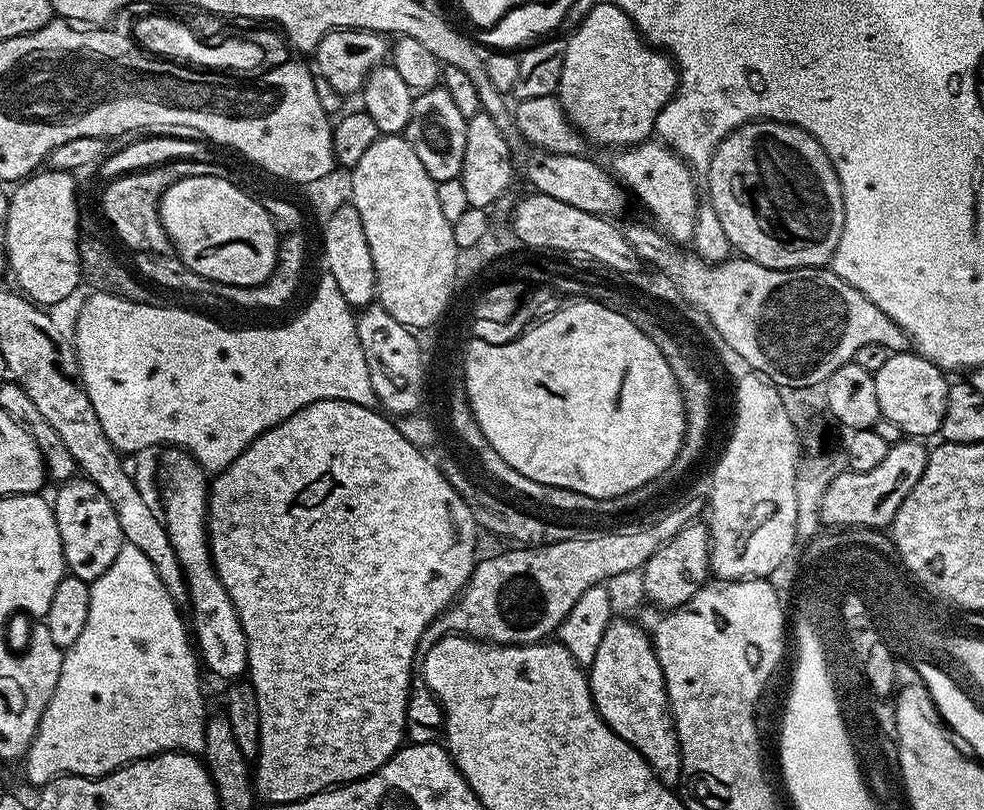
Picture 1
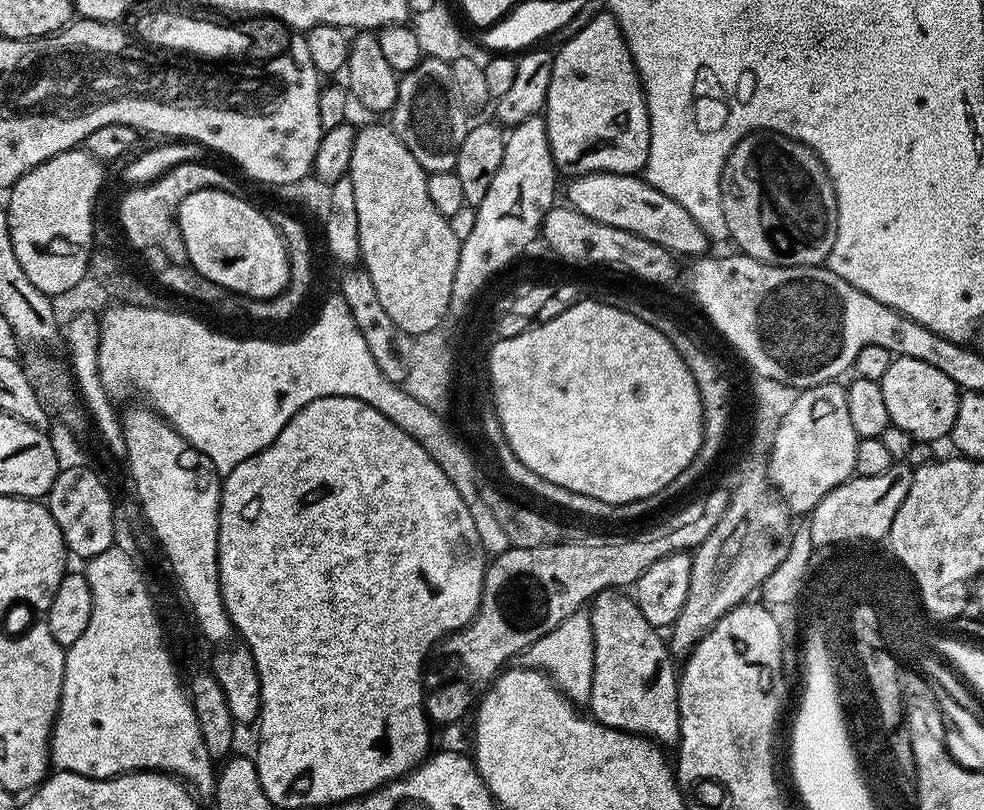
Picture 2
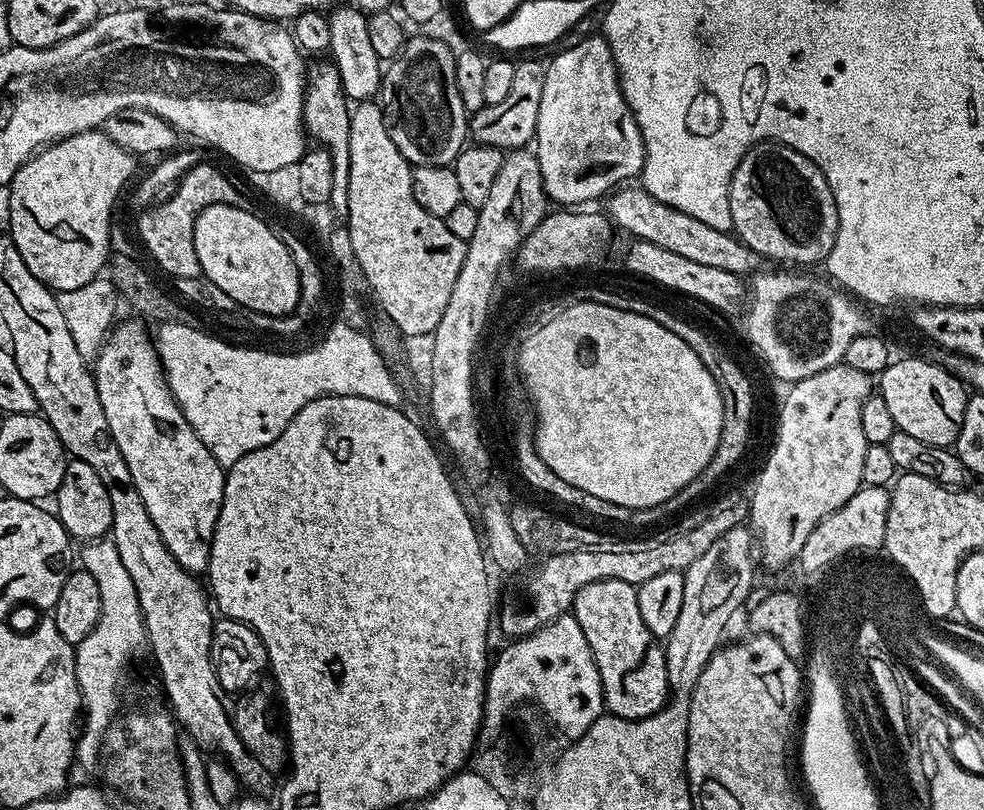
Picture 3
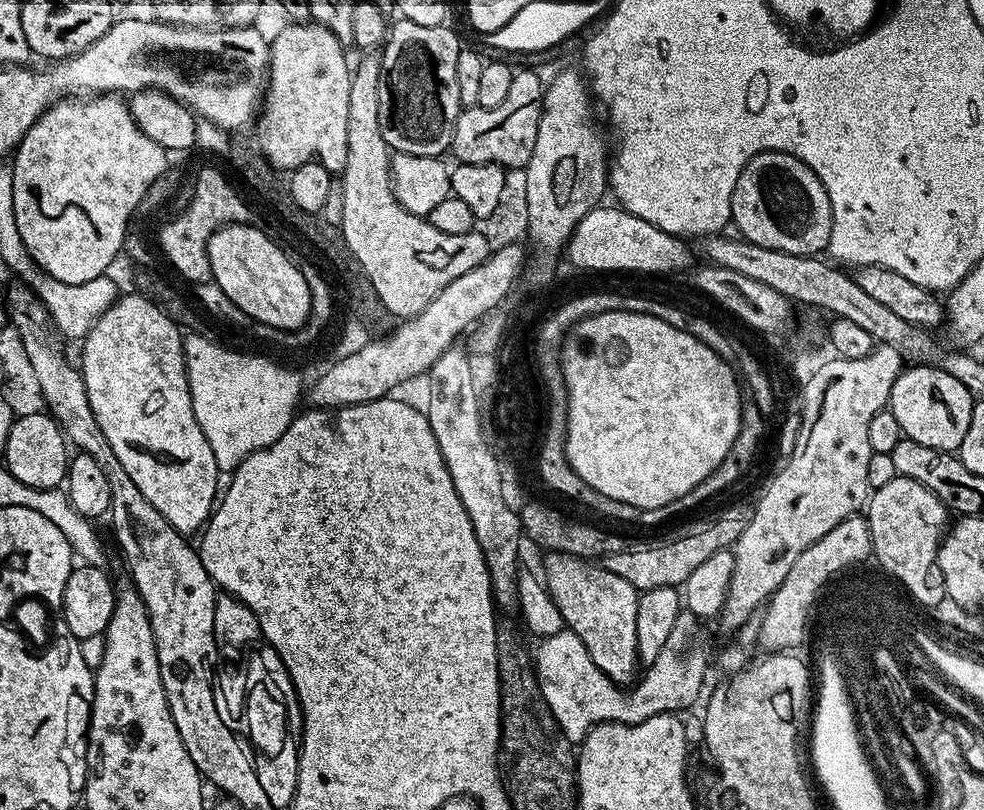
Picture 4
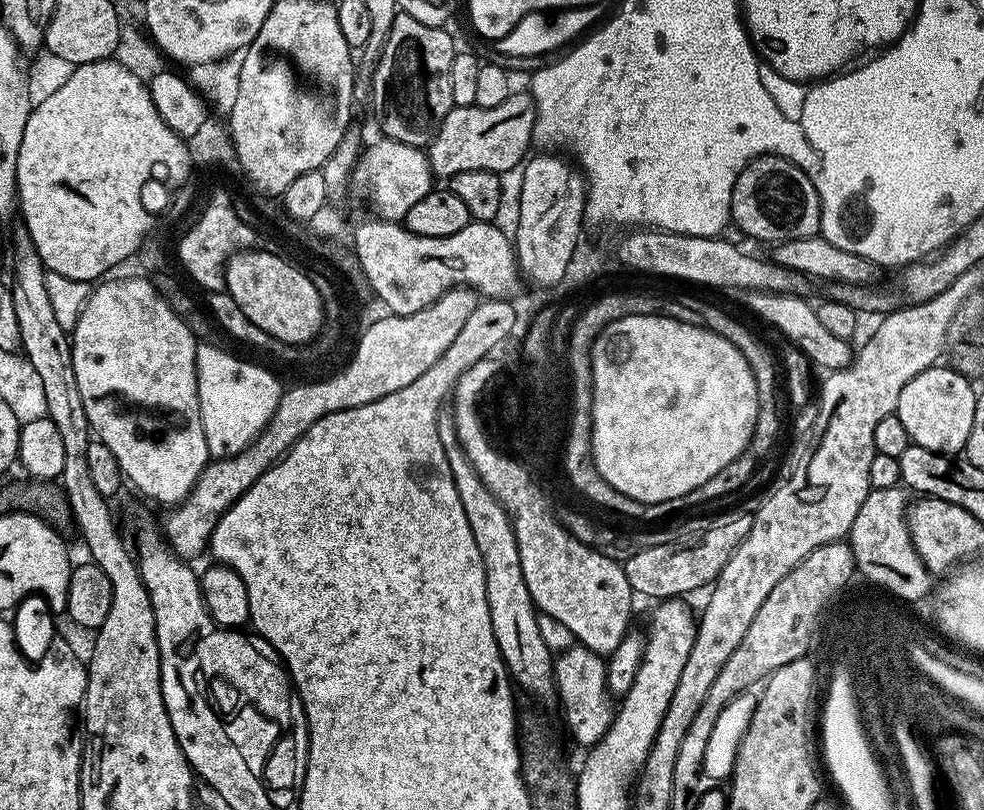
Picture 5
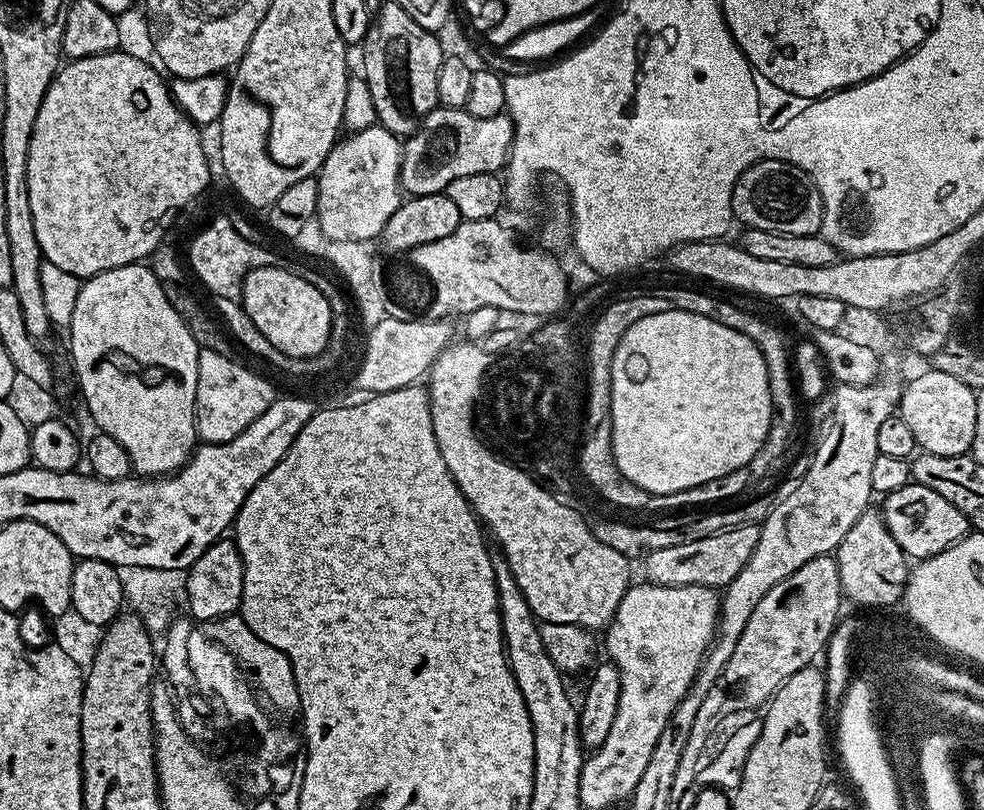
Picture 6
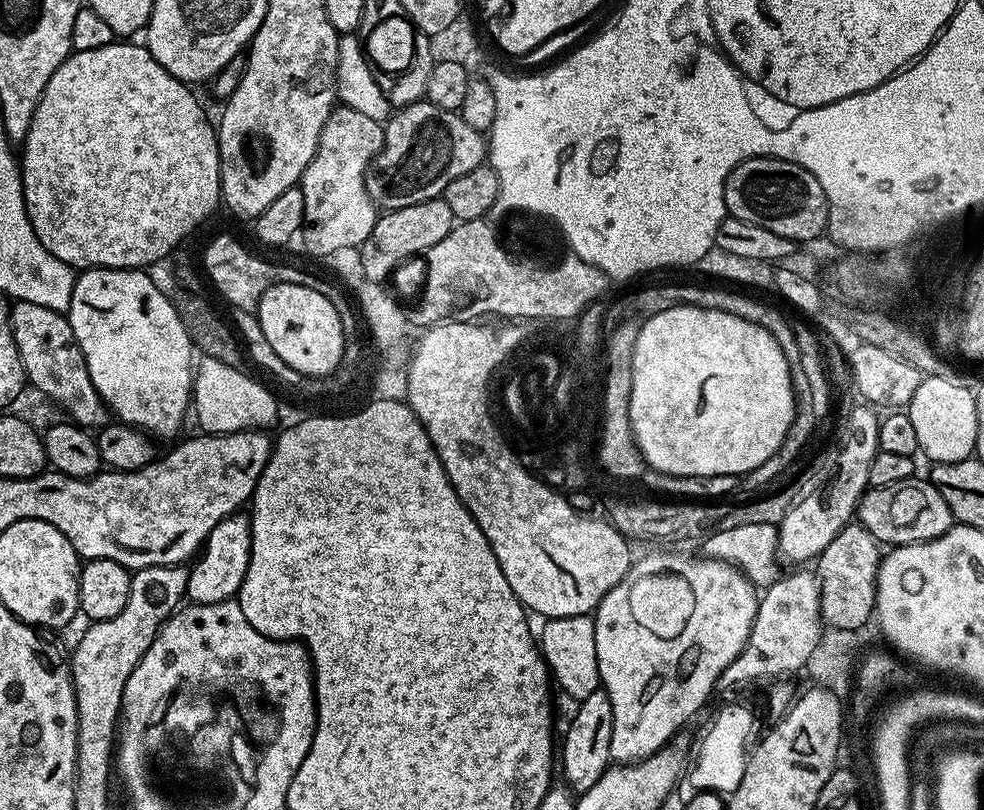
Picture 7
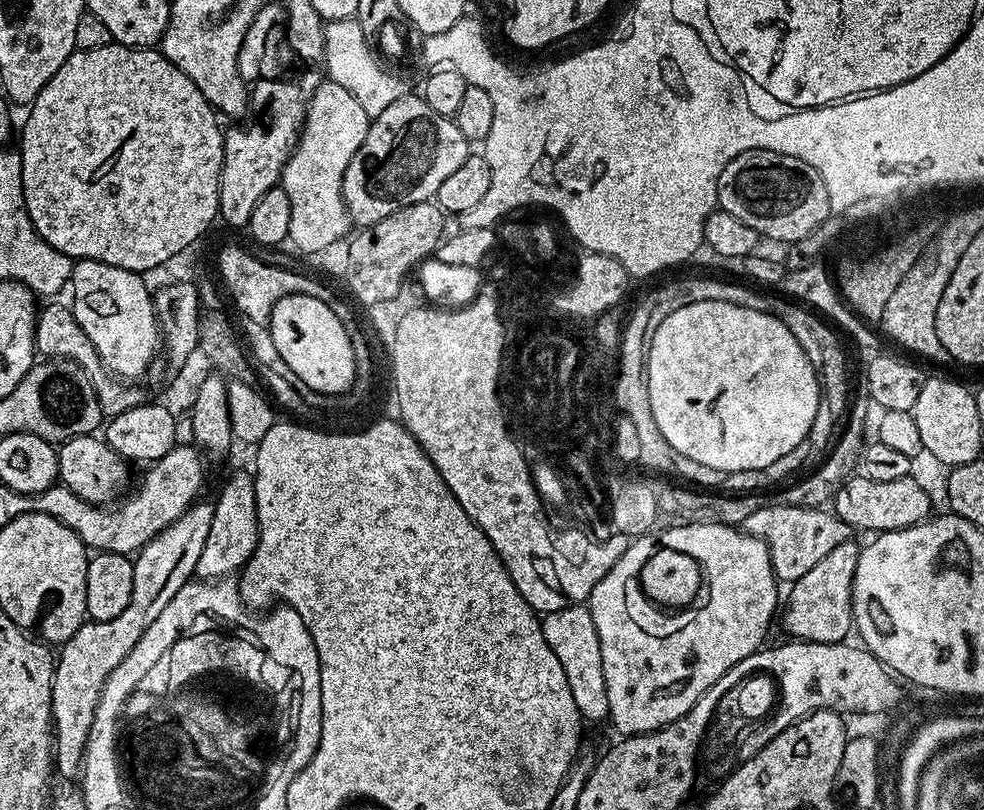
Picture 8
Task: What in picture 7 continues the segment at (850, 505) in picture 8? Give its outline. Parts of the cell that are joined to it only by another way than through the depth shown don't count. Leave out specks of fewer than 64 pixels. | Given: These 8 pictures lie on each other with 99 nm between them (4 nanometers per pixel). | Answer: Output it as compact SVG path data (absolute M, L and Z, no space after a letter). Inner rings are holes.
M920 479L894 482L894 486L869 487L860 499L855 519L866 530L870 530L870 534L874 534L881 545L899 546L933 540L946 534L946 530L952 527L954 517L950 506L946 506L946 498L938 494L931 479Z

